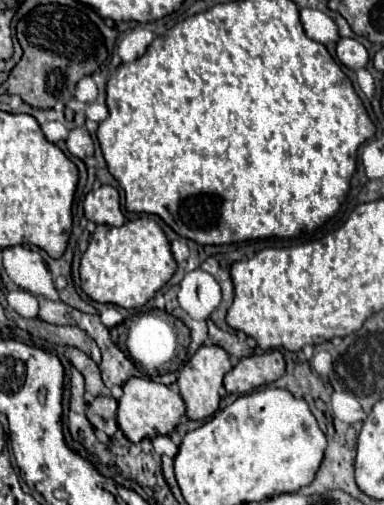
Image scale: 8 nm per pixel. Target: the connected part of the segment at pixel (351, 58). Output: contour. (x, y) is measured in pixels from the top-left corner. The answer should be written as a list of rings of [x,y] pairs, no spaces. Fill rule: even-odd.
[[[342,37],[338,41],[336,57],[340,59],[342,65],[346,65],[348,69],[354,69],[354,71],[366,67],[366,63],[368,63],[366,47],[362,43],[358,43],[356,39],[346,39],[346,37]]]

